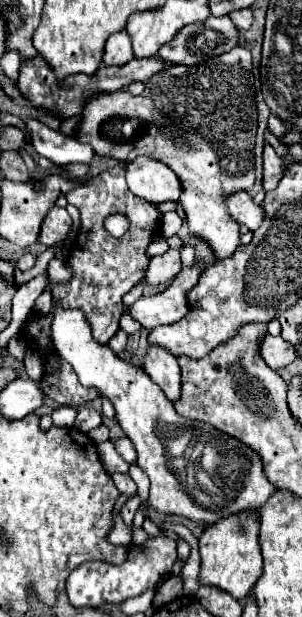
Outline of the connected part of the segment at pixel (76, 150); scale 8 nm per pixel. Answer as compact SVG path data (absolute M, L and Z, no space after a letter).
M35 117L23 119L29 139L33 149L41 155L47 157L55 165L73 165L73 163L89 163L93 149L91 145L85 145L77 141L71 135L63 135L61 131L55 131L47 125L43 125Z

